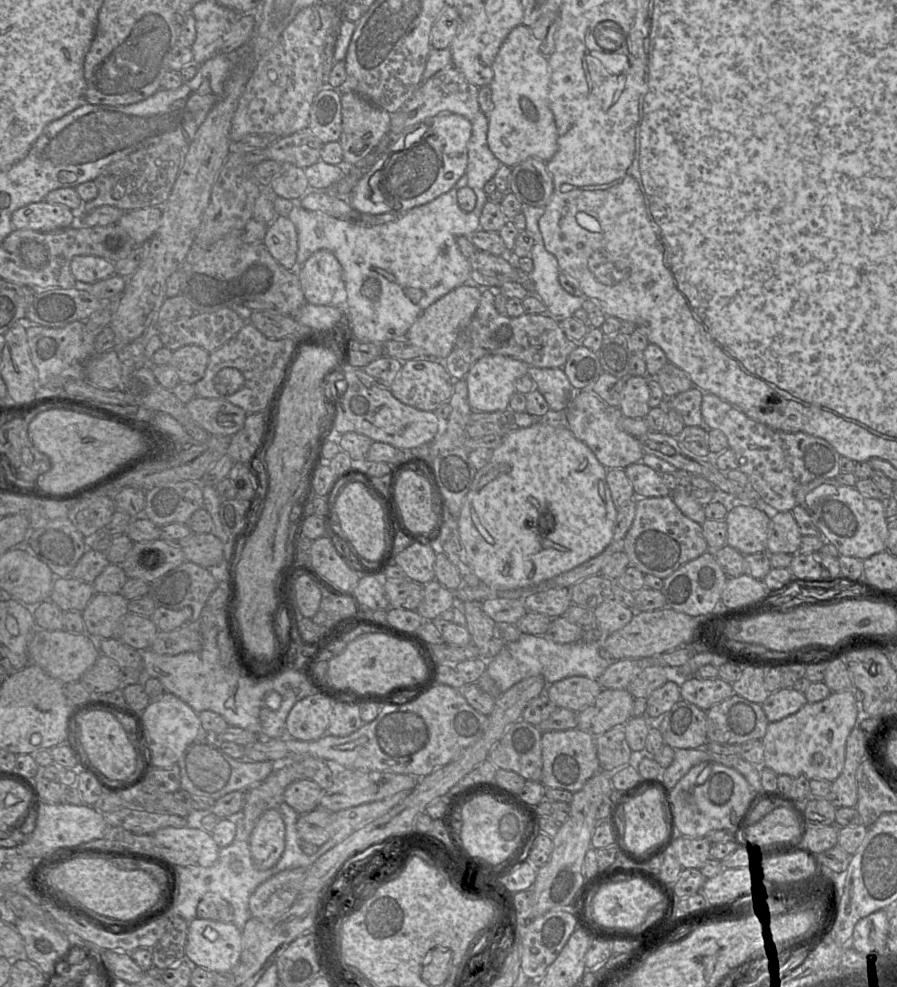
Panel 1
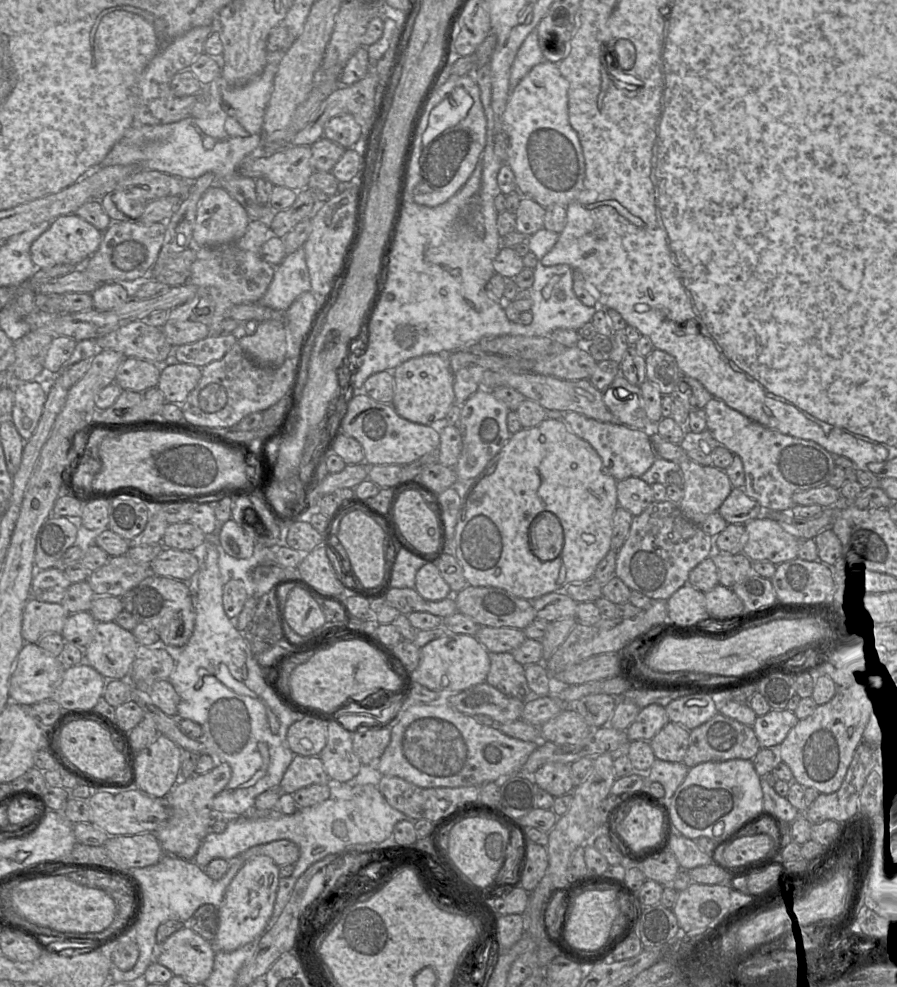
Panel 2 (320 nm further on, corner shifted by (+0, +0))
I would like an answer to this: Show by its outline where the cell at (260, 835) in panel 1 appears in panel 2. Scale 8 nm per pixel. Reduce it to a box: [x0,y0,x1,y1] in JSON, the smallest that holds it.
[213,855,279,952]

